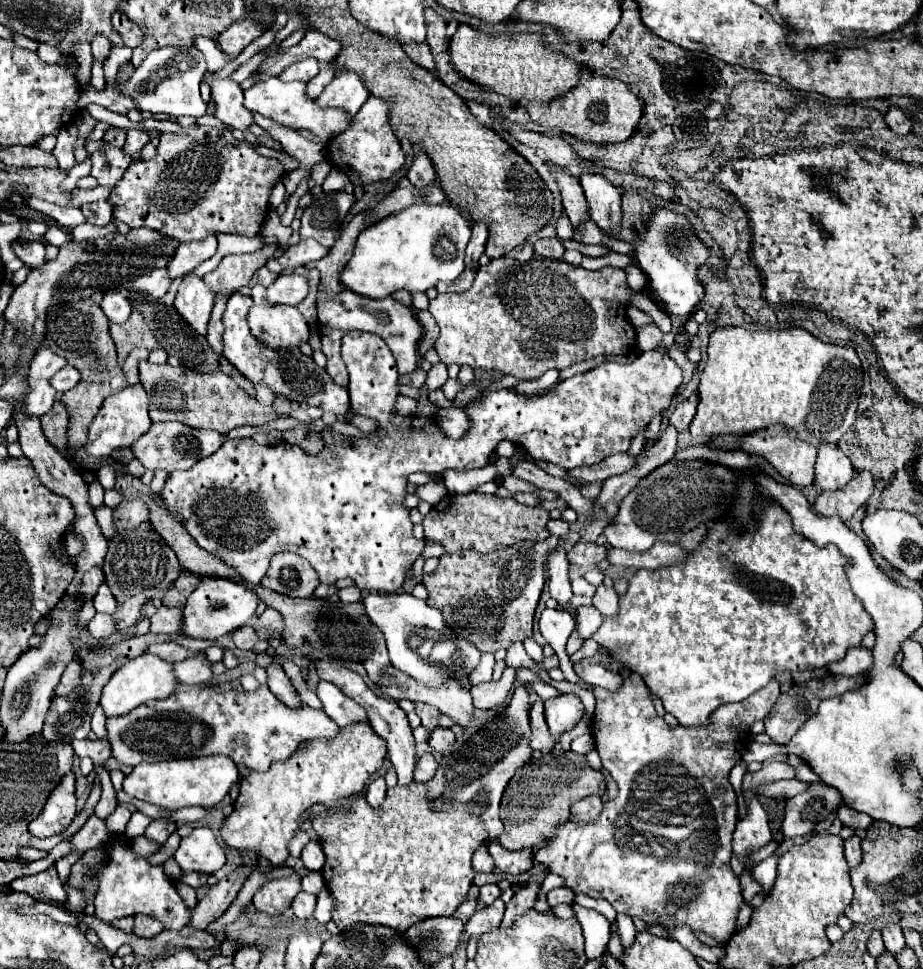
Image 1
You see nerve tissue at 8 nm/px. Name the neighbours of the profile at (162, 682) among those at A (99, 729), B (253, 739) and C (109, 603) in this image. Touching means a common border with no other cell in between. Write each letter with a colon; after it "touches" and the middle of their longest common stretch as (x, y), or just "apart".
A: touches (102, 709)
B: touches (143, 704)
C: apart

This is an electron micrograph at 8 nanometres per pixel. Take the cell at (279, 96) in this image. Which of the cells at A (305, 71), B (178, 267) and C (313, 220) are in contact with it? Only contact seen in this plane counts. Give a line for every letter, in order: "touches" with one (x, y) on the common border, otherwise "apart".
A: touches (291, 80)
B: apart
C: apart

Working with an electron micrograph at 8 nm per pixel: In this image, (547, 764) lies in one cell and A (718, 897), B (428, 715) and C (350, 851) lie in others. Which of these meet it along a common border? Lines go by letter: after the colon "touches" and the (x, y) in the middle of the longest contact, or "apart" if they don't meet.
A: touches (552, 835)
B: apart
C: touches (502, 795)

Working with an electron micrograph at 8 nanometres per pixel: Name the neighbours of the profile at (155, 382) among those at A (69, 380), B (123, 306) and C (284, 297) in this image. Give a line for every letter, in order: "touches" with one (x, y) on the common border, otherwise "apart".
A: apart
B: apart
C: apart

